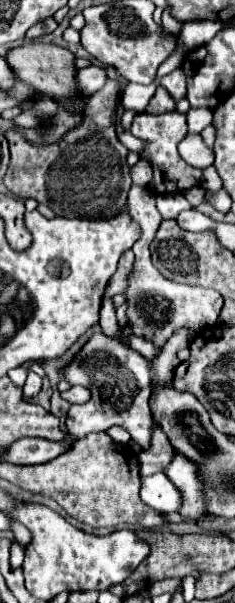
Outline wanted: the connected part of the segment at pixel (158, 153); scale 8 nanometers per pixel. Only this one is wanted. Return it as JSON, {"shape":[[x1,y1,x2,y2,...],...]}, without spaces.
{"shape":[[177,110,159,114,159,116,141,112,141,114,137,114,137,116,133,118,131,134,147,142,147,146,143,148,143,152,139,154,139,158,141,158,141,160,147,160,147,162,151,164,151,168,159,168,159,170,163,172,165,180,171,182,171,184,175,184,175,190,177,190,177,192,187,192,187,190,199,186,203,170,189,166,189,164,179,156,179,152,177,152,177,144,187,136,187,118,185,118,185,114,181,114,181,112,177,112]]}

